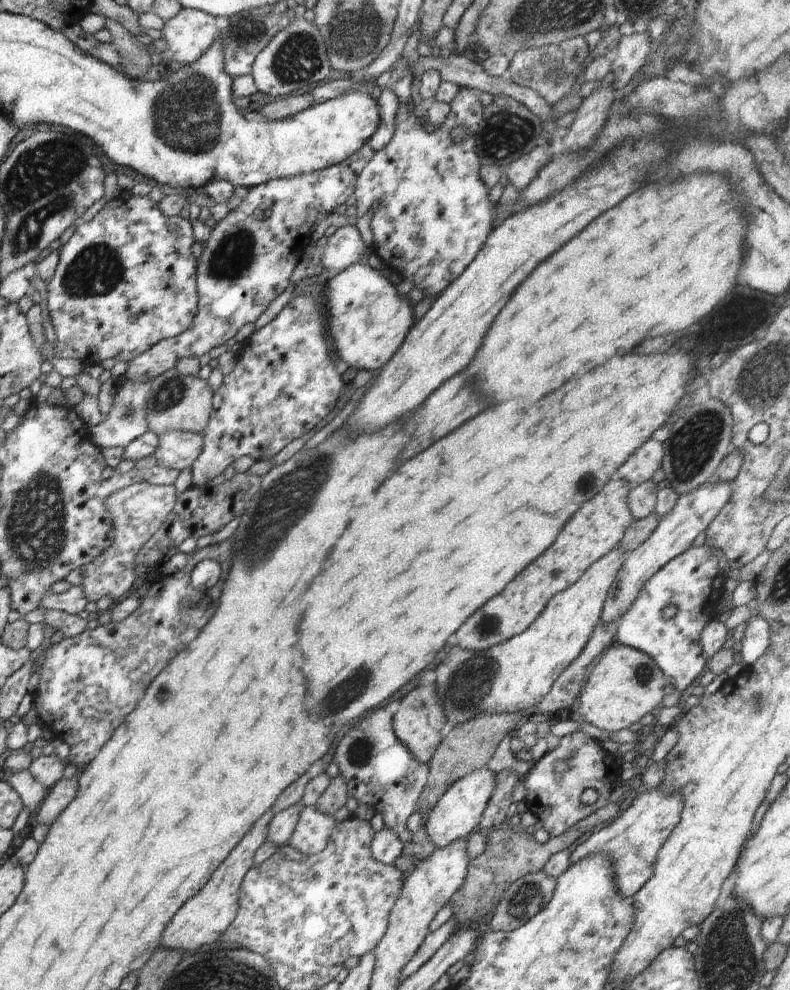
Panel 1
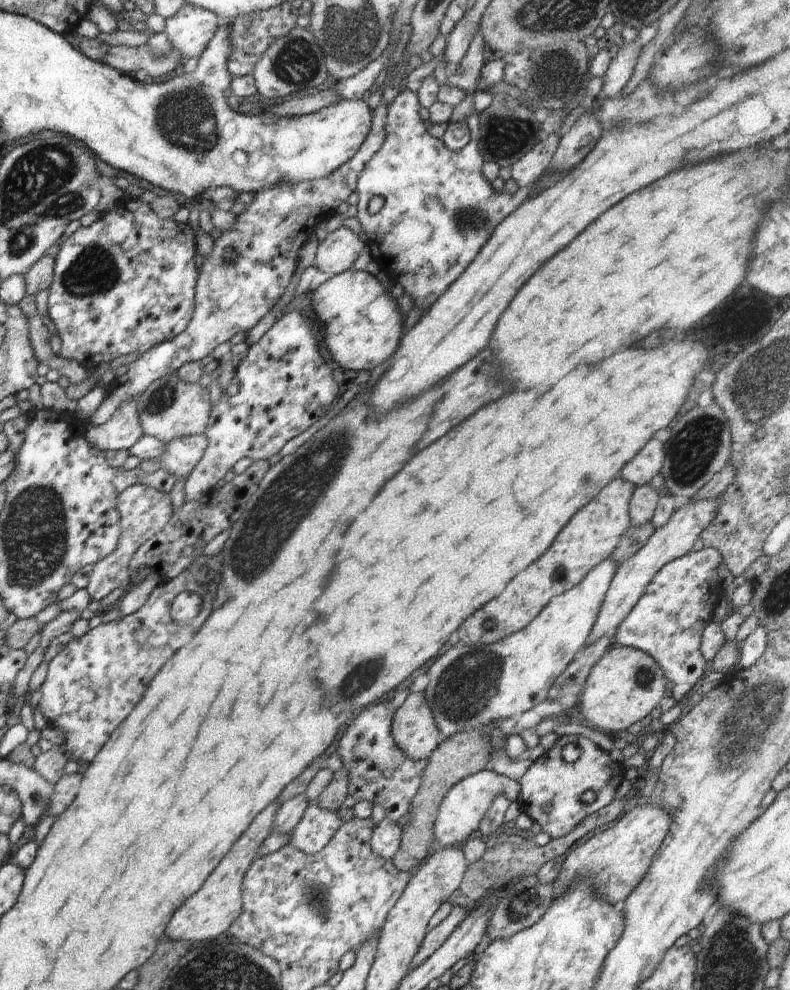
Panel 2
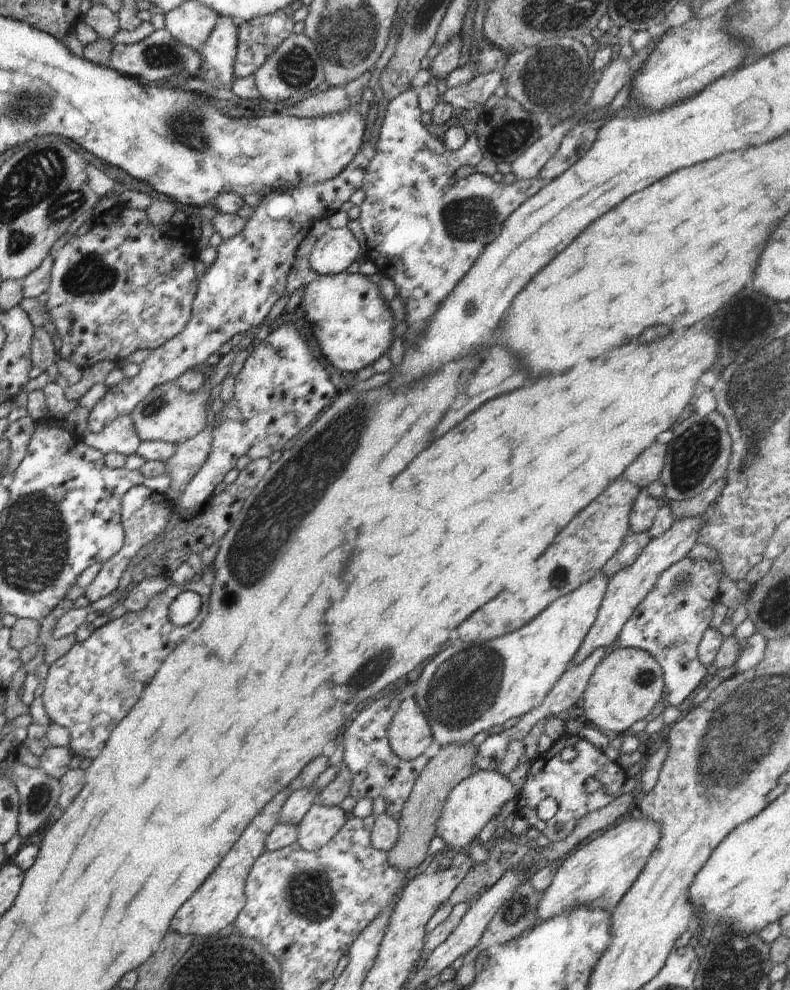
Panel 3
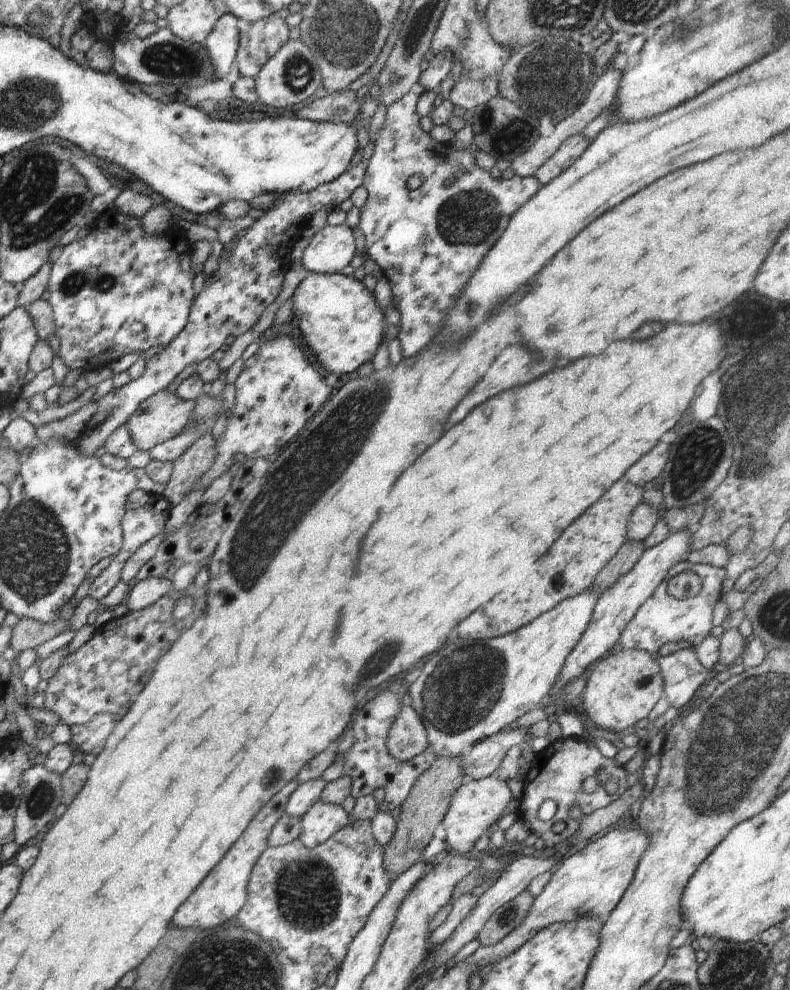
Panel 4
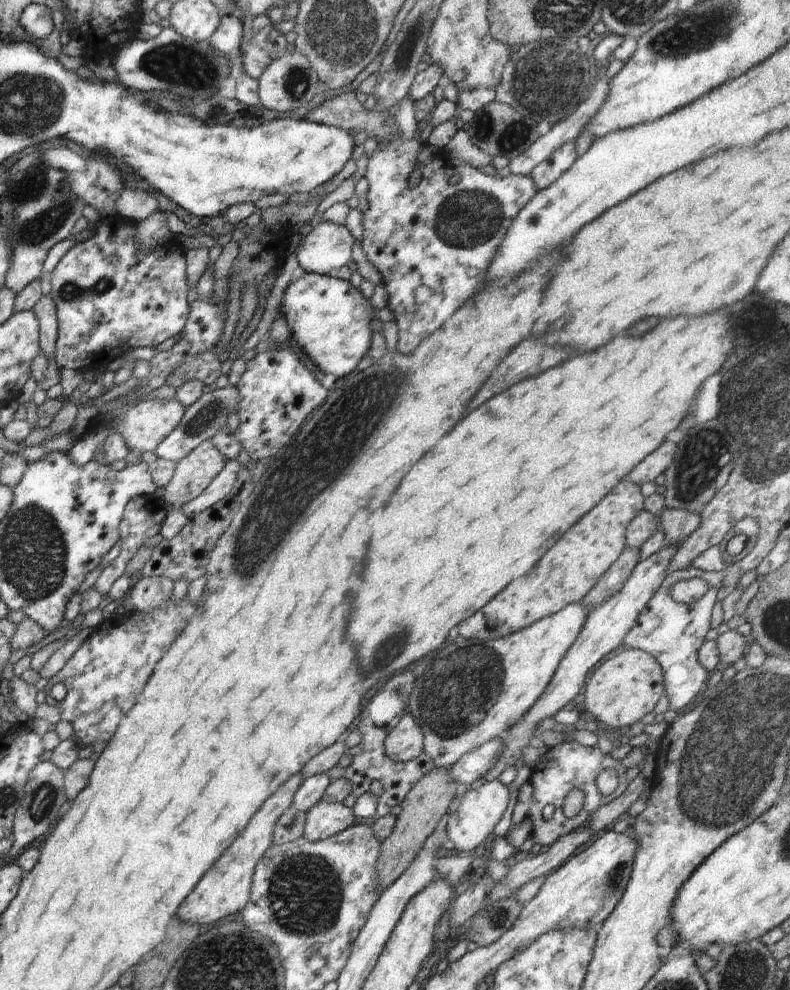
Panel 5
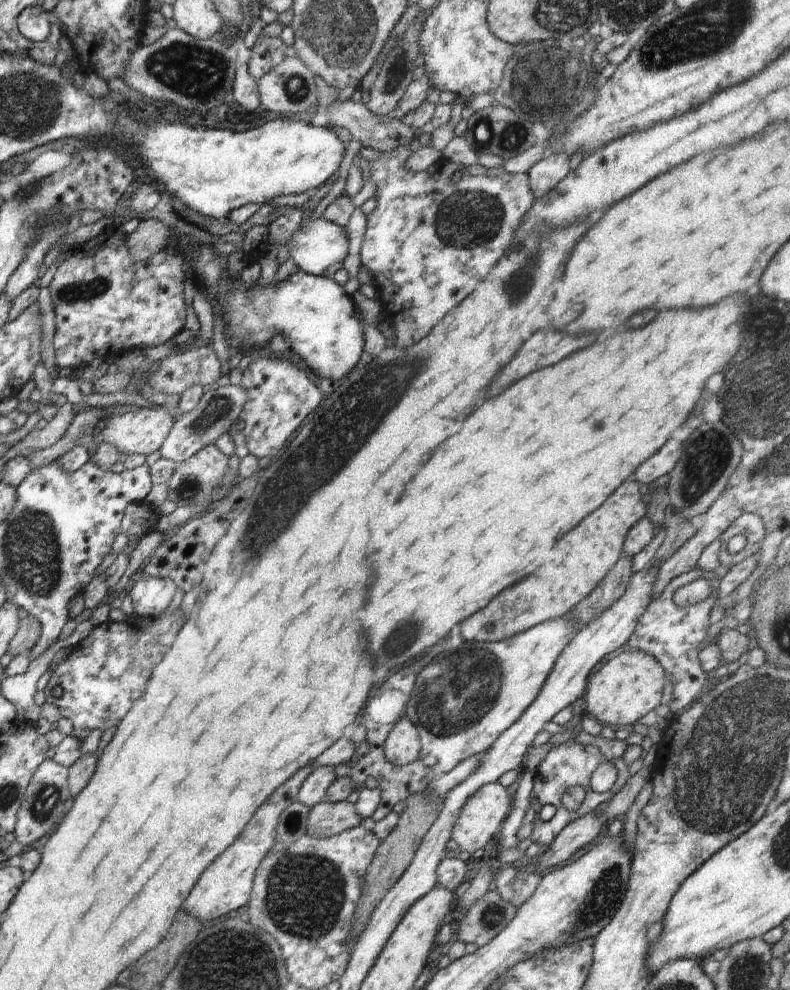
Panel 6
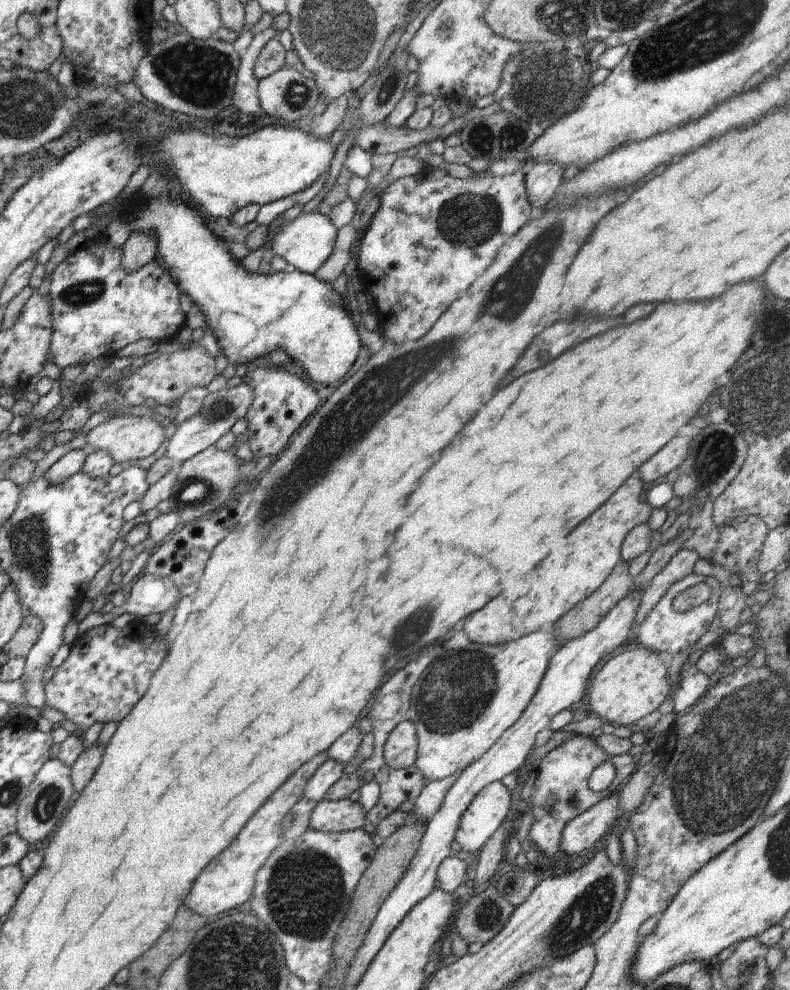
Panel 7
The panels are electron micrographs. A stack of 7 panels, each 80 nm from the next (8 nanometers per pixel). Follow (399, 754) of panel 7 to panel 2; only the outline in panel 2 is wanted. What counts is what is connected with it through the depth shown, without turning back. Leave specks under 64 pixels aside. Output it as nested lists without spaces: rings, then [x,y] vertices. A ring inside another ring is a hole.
[[[410,693],[405,702],[394,710],[391,735],[395,745],[412,760],[426,759],[442,740],[442,734],[435,725],[432,711],[426,702],[424,693]]]

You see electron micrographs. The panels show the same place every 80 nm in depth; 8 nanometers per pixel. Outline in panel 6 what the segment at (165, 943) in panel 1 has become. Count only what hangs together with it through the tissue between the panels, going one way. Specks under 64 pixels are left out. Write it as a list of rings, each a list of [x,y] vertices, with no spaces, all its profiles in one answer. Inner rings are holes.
[[[313,764],[303,766],[294,776],[284,781],[284,784],[281,784],[268,796],[268,800],[265,800],[264,804],[261,804],[260,808],[252,815],[243,833],[236,837],[236,840],[226,849],[226,852],[222,852],[206,868],[206,872],[202,872],[202,876],[188,893],[188,898],[182,905],[182,909],[206,924],[206,920],[218,918],[222,914],[228,914],[228,912],[238,910],[240,906],[248,904],[251,899],[256,869],[260,866],[262,859],[266,858],[271,848],[277,843],[277,826],[280,815],[297,801],[300,787],[304,784],[308,775],[316,769]]]

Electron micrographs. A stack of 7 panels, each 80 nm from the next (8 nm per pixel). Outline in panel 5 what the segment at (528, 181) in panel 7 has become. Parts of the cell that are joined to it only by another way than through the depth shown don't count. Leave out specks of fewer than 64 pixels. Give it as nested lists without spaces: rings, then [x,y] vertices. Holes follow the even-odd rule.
[[[576,142],[563,144],[548,159],[537,164],[529,174],[534,181],[537,192],[551,185],[563,172],[566,172],[576,158]]]

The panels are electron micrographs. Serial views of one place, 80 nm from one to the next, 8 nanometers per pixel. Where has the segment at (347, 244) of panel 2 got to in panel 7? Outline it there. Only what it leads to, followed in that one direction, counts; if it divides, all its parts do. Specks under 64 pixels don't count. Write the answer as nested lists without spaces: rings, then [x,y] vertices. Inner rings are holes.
[[[302,211],[294,220],[287,222],[269,239],[274,255],[282,256],[290,268],[313,275],[333,253],[336,244],[337,228],[327,215],[321,212]]]

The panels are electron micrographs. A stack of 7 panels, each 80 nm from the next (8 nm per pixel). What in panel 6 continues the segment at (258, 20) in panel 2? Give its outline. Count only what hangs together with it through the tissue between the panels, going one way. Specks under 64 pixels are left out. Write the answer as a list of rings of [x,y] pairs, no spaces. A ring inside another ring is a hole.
[[[278,36],[258,38],[251,48],[250,59],[247,62],[250,74],[258,80],[285,58],[286,45]]]

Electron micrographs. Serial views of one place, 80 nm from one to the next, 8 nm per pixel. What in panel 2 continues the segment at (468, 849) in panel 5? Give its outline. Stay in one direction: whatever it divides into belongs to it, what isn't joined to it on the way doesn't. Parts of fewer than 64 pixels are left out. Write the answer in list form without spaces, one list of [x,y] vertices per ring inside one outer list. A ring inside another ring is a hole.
[[[484,768],[477,773],[464,777],[457,782],[440,803],[438,814],[433,826],[435,839],[440,842],[441,848],[462,846],[467,838],[479,830],[481,820],[486,816],[498,795],[504,795],[509,801],[518,800],[521,786],[518,781]]]

